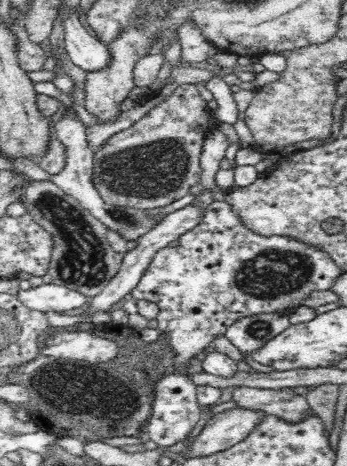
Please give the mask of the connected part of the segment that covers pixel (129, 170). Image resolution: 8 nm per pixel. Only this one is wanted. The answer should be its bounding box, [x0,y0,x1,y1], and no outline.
[92,85,217,211]

